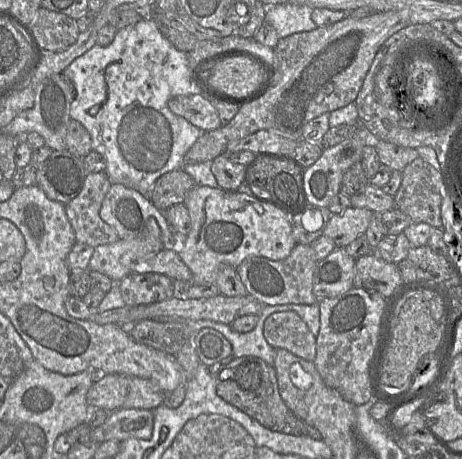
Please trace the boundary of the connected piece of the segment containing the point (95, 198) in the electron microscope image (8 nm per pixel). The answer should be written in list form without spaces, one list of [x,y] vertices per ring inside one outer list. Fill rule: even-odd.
[[[105,171],[89,173],[80,193],[65,205],[76,242],[92,247],[119,240],[117,231],[100,217],[100,208],[111,182]]]

